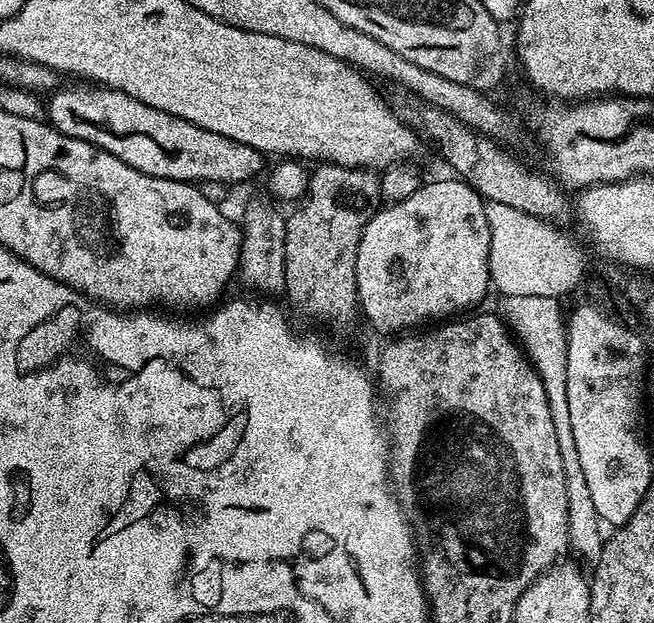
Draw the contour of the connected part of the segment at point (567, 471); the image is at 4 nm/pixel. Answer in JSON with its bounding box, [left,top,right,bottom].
[500,295,604,572]

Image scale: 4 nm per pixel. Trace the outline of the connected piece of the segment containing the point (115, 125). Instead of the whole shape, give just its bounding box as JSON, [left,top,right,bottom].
[46,87,265,186]

